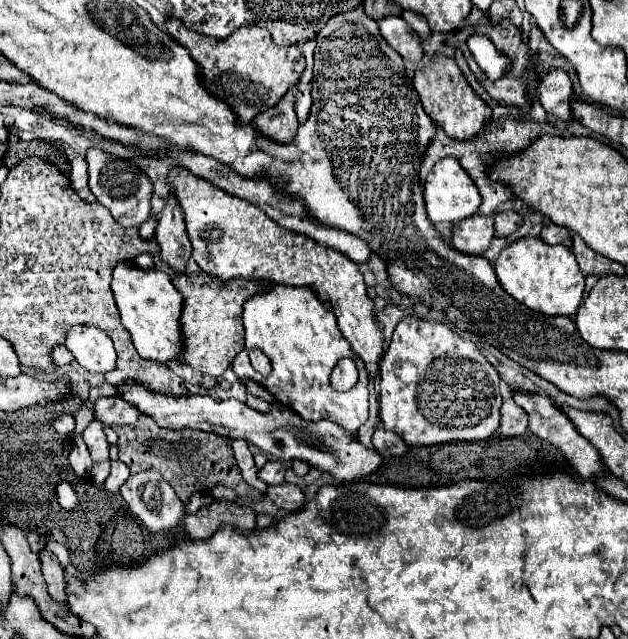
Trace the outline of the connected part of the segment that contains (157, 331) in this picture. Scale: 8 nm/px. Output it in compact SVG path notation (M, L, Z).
M118 263L114 267L112 291L122 325L130 331L136 351L146 359L174 361L182 349L182 335L178 325L182 313L182 295L174 289L170 275L160 269L140 269L132 263Z

